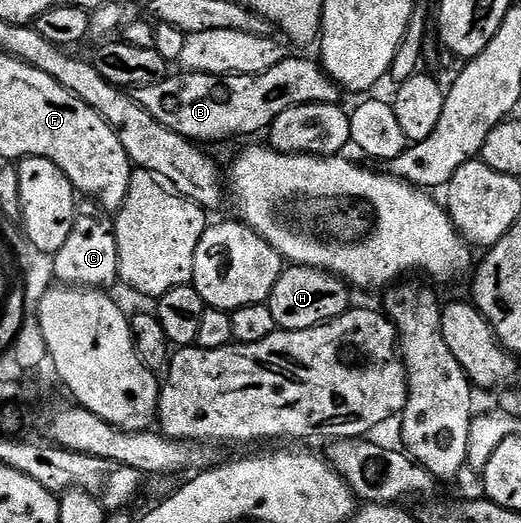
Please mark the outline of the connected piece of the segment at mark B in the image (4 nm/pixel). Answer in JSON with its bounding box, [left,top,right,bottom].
[134,56,342,141]

